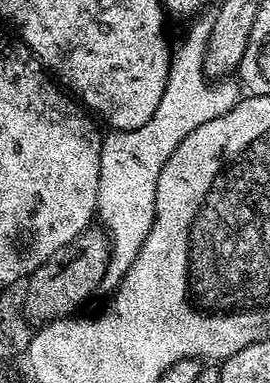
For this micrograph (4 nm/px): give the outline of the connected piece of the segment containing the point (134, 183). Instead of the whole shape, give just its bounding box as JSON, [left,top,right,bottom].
[96,19,242,289]

